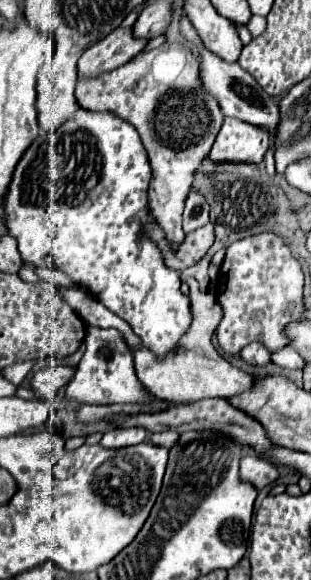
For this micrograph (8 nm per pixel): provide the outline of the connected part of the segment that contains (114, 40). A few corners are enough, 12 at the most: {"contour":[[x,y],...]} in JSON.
{"contour":[[119,27],[93,43],[77,63],[85,77],[131,61],[147,41]]}

